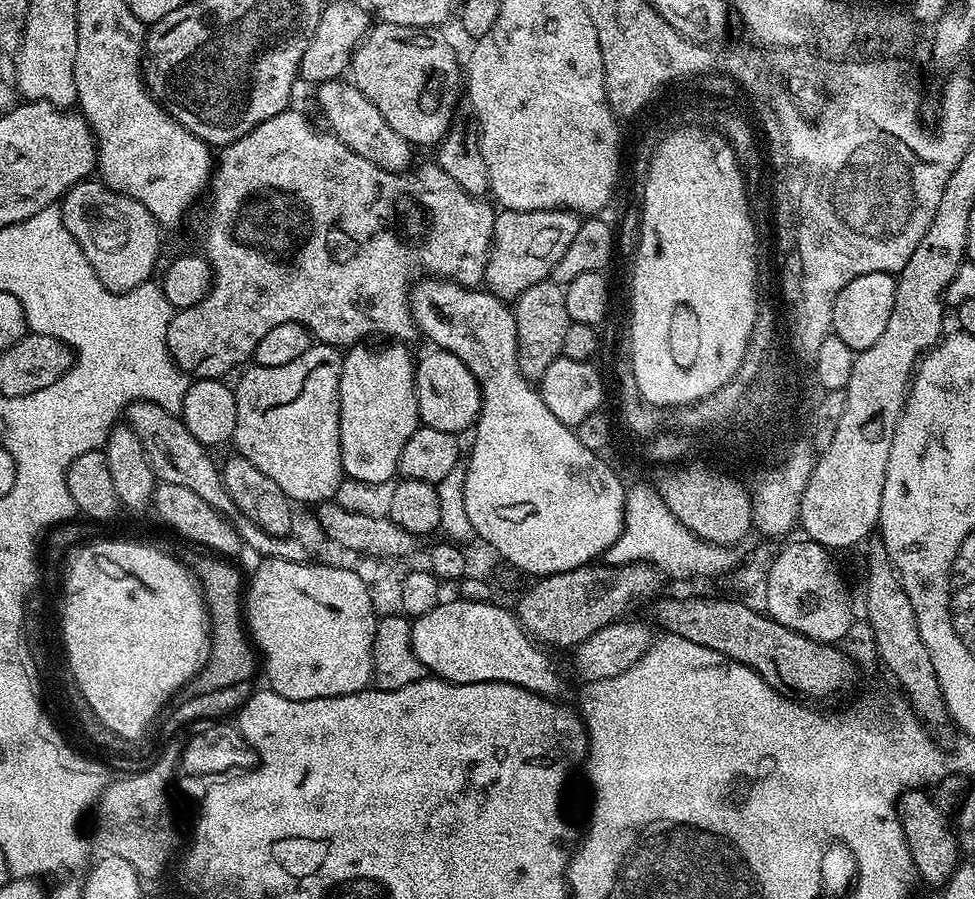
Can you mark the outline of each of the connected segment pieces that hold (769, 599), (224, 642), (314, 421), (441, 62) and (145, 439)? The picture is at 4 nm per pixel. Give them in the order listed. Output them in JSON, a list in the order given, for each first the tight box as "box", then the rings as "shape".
[{"box":[762,538,852,645],"shape":[[[799,538],[777,551],[762,585],[767,615],[790,630],[823,644],[839,645],[852,628],[852,600],[832,561],[833,553],[813,540]]]},{"box":[178,552,258,702],"shape":[[[196,552],[189,554],[186,567],[195,576],[200,586],[200,595],[204,598],[210,639],[206,662],[178,693],[179,699],[184,702],[212,690],[225,689],[226,686],[237,685],[238,682],[251,681],[255,672],[258,672],[258,652],[246,627],[245,577],[240,577],[239,570],[232,565],[235,563],[215,554]]]},{"box":[231,343,345,506],"shape":[[[313,343],[312,347],[306,350],[306,354],[301,354],[299,358],[294,358],[294,362],[286,362],[286,366],[248,366],[239,373],[240,381],[234,384],[236,401],[238,402],[238,422],[234,426],[234,434],[231,443],[236,444],[235,451],[239,455],[245,456],[262,474],[267,474],[273,482],[278,482],[282,490],[294,502],[300,500],[304,504],[319,506],[331,501],[332,496],[340,488],[340,483],[345,483],[344,467],[342,466],[342,450],[340,449],[340,375],[342,374],[342,362],[344,361],[341,349],[333,348],[331,344]]]},{"box":[351,22,462,146],"shape":[[[380,22],[352,53],[351,83],[378,106],[382,118],[413,146],[439,145],[454,120],[448,95],[459,80],[461,83],[462,64],[456,61],[451,42],[440,31],[439,27],[411,28]]]},{"box":[126,400,237,518],"shape":[[[136,400],[126,409],[126,424],[134,430],[134,434],[138,434],[146,450],[146,458],[150,458],[150,466],[157,481],[186,486],[186,490],[194,490],[198,498],[210,502],[210,506],[214,506],[214,510],[218,510],[223,516],[232,518],[237,515],[234,502],[220,477],[217,461],[212,461],[212,456],[208,453],[211,451],[200,444],[198,438],[190,434],[190,430],[186,430],[184,421],[177,413],[168,412],[149,400]]]}]

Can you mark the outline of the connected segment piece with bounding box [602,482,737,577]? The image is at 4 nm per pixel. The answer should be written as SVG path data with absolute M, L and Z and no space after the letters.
M633 483L633 488L629 487L624 493L624 529L622 534L604 551L602 560L605 564L638 564L647 562L653 568L659 570L665 577L668 576L712 576L715 572L724 572L727 568L735 569L736 556L731 547L723 544L711 544L702 538L698 538L666 506L666 502L660 497L659 491L651 483Z

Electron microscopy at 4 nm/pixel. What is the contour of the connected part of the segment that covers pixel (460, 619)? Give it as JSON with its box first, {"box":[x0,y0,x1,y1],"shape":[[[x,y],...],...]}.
{"box":[412,599,560,697],"shape":[[[445,599],[438,606],[434,606],[430,614],[415,617],[412,620],[412,649],[414,654],[418,654],[418,662],[422,662],[424,669],[433,677],[448,680],[452,684],[506,682],[537,692],[539,696],[559,697],[560,676],[556,673],[551,658],[547,656],[549,653],[533,641],[509,609],[507,612],[502,605],[496,603]]]}

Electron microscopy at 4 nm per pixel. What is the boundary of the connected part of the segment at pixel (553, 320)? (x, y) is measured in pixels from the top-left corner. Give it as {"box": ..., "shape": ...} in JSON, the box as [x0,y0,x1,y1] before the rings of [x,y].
{"box":[514,278,570,382],"shape":[[[549,278],[530,286],[530,290],[517,296],[514,301],[514,311],[516,313],[516,349],[518,350],[520,373],[528,380],[536,382],[539,381],[542,374],[546,374],[546,366],[550,366],[550,362],[554,362],[562,355],[562,342],[566,339],[566,330],[570,323],[566,314],[566,294],[561,285]]]}

